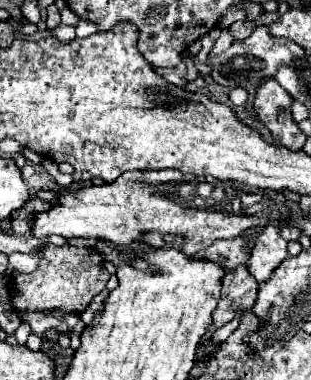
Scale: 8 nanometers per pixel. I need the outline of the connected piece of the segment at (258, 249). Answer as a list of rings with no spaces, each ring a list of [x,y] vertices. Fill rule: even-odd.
[[[268,225],[252,247],[248,259],[248,271],[258,279],[258,283],[268,281],[274,269],[288,257],[288,243],[280,237],[280,229]]]

